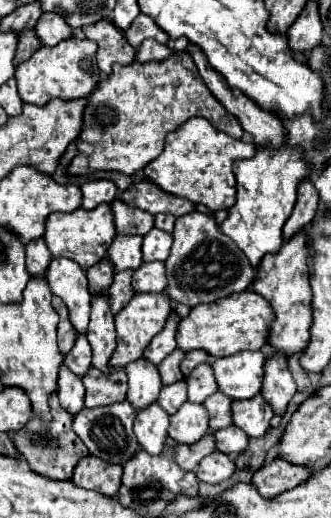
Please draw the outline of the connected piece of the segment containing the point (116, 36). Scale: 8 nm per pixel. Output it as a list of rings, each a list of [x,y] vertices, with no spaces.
[[[97,21],[95,25],[87,25],[81,29],[87,39],[95,41],[97,47],[97,65],[103,73],[111,73],[115,63],[131,65],[135,61],[135,49],[127,43],[125,33],[115,29],[111,21]]]

